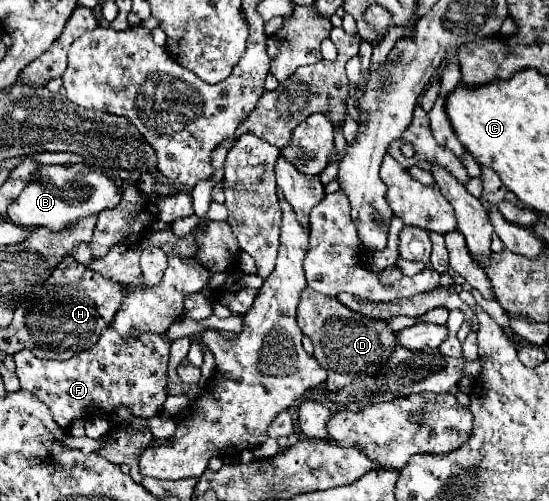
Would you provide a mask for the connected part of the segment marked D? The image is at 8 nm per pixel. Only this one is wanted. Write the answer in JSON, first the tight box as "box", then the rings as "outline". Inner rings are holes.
{"box":[298,287,398,391],"outline":[[[306,287],[300,297],[298,325],[302,333],[308,335],[314,343],[314,357],[328,373],[326,387],[330,391],[342,389],[354,381],[360,381],[362,377],[376,375],[398,347],[398,335],[384,319],[370,319],[354,313],[336,297],[324,297],[310,287]]]}

